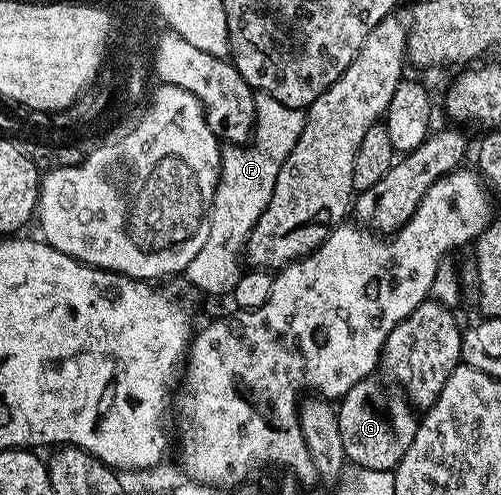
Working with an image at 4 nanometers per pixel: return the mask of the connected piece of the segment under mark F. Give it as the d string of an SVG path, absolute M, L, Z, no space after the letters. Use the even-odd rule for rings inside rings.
M258 93L254 99L254 136L252 143L226 145L222 150L222 166L216 183L216 191L210 208L210 230L204 247L200 247L196 259L188 263L184 277L202 293L210 297L233 294L236 283L244 272L243 257L246 241L256 219L264 215L268 199L276 187L276 175L284 167L284 159L296 147L300 131L304 131L306 114L301 109L284 107L267 93Z

